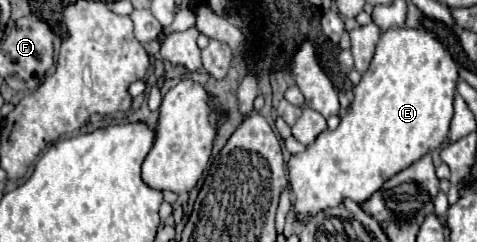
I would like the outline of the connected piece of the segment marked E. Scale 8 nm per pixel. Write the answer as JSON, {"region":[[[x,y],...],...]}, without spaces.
{"region":[[[388,28],[376,44],[370,68],[354,88],[354,102],[350,112],[340,120],[340,126],[334,132],[324,130],[302,154],[292,156],[288,162],[288,176],[296,196],[294,206],[298,216],[308,218],[324,208],[338,206],[344,198],[358,204],[366,202],[388,178],[408,168],[424,154],[434,152],[448,138],[458,80],[458,66],[436,34],[416,28]]]}

